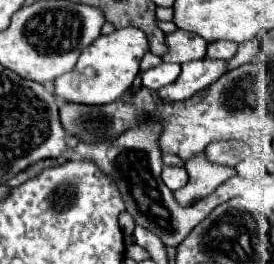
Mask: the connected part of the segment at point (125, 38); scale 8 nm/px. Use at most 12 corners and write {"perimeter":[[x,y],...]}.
{"perimeter":[[136,28],[100,36],[56,98],[110,104],[132,86],[148,36]]}

